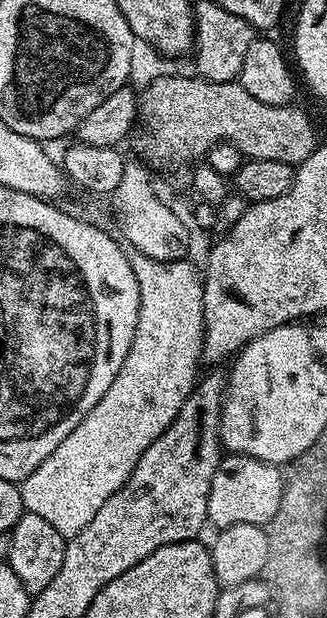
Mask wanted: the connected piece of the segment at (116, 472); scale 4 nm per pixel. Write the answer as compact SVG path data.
M126 248L126 257L132 266L132 274L136 274L136 282L140 286L140 314L136 322L136 334L132 338L132 346L128 350L128 358L124 358L124 366L112 378L112 386L104 390L104 398L84 414L84 418L28 474L26 479L21 481L22 501L26 511L32 514L40 514L44 522L50 523L61 536L67 538L80 534L88 522L96 515L96 510L116 494L128 482L132 470L136 470L136 462L172 426L176 414L180 414L180 406L192 394L195 384L200 379L198 364L203 363L202 339L206 333L204 326L204 283L203 273L189 259L173 260L172 262L156 262L154 258L148 258L148 254L140 254L140 250Z

